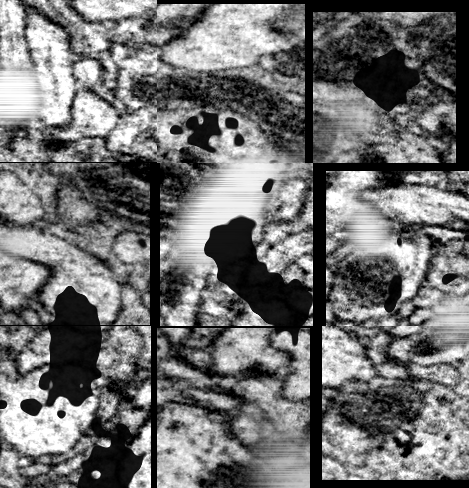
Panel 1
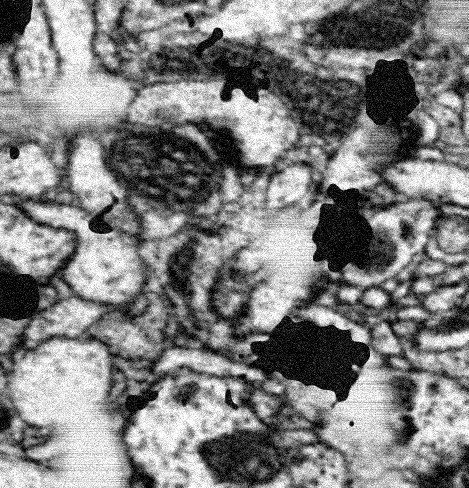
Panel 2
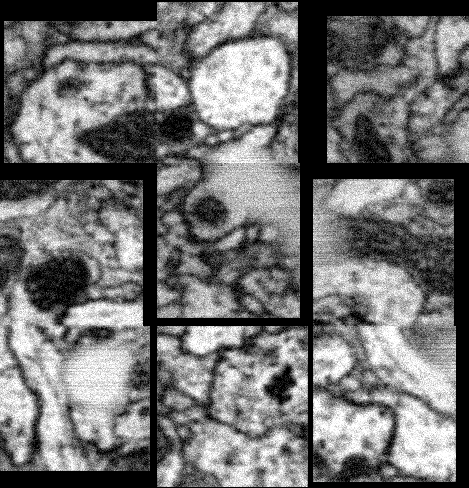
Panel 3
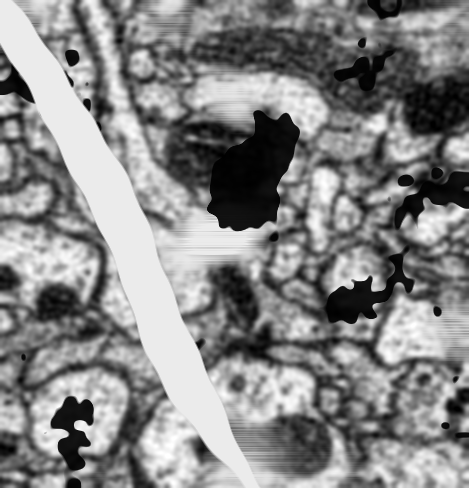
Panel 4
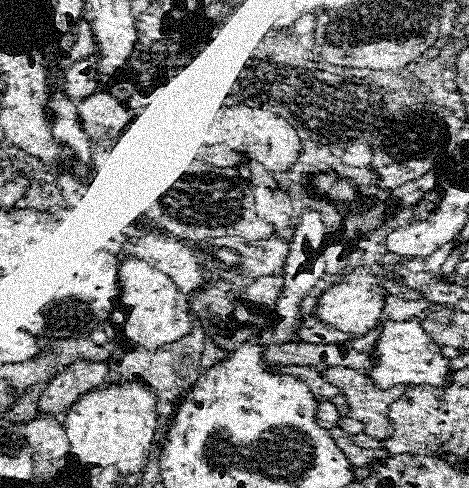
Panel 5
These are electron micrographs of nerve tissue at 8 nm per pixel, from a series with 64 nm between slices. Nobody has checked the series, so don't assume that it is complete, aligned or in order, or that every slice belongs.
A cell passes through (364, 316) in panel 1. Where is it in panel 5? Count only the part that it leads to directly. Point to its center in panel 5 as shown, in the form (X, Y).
(420, 240)

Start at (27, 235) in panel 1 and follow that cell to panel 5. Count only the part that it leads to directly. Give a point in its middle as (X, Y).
(149, 309)

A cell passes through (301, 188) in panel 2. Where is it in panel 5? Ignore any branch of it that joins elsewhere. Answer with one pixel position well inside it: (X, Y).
(240, 451)

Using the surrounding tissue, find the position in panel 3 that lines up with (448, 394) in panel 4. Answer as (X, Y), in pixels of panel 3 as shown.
(269, 380)

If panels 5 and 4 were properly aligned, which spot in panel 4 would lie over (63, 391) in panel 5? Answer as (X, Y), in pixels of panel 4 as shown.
(37, 373)

